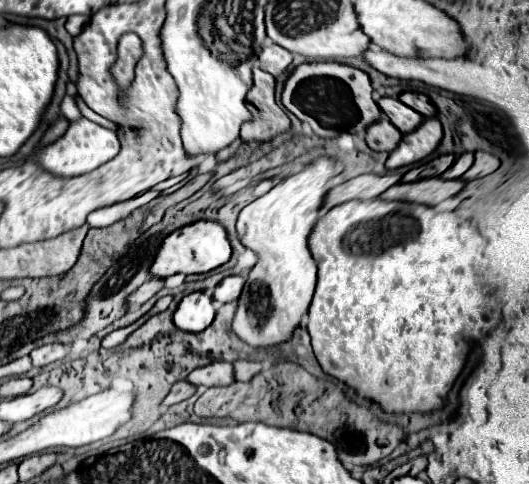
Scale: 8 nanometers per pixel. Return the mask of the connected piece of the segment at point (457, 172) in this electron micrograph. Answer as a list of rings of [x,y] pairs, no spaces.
[[[465,152],[465,154],[461,154],[461,156],[455,160],[455,164],[453,164],[447,172],[443,172],[443,178],[445,178],[445,180],[461,178],[471,166],[473,166],[473,152]]]

